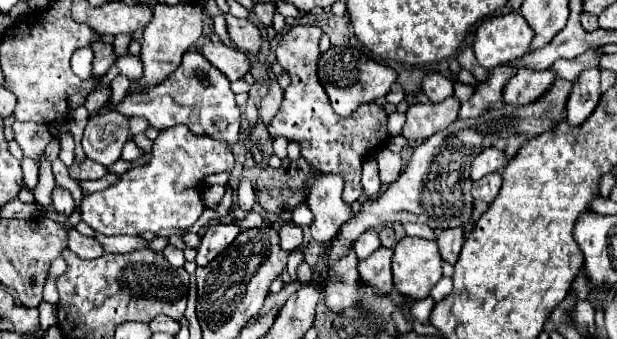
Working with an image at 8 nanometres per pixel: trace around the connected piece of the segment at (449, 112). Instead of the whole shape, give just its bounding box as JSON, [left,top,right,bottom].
[402,96,460,142]

